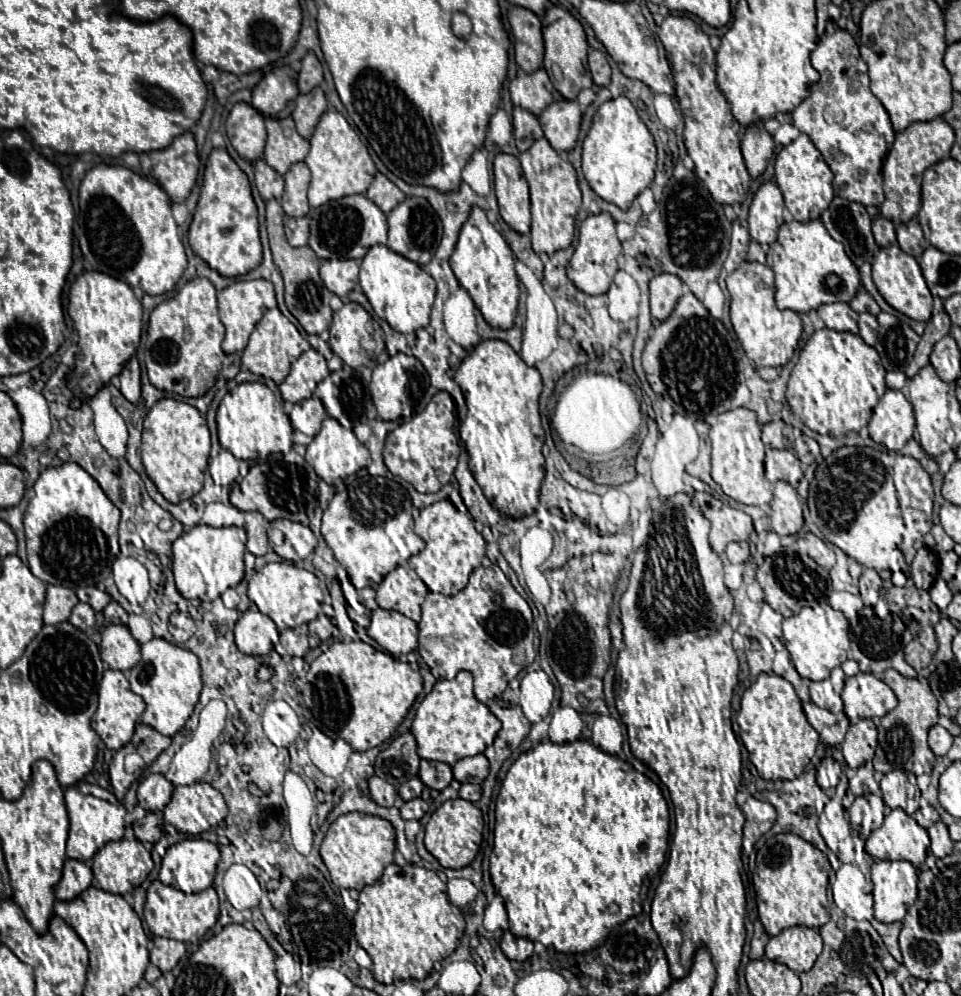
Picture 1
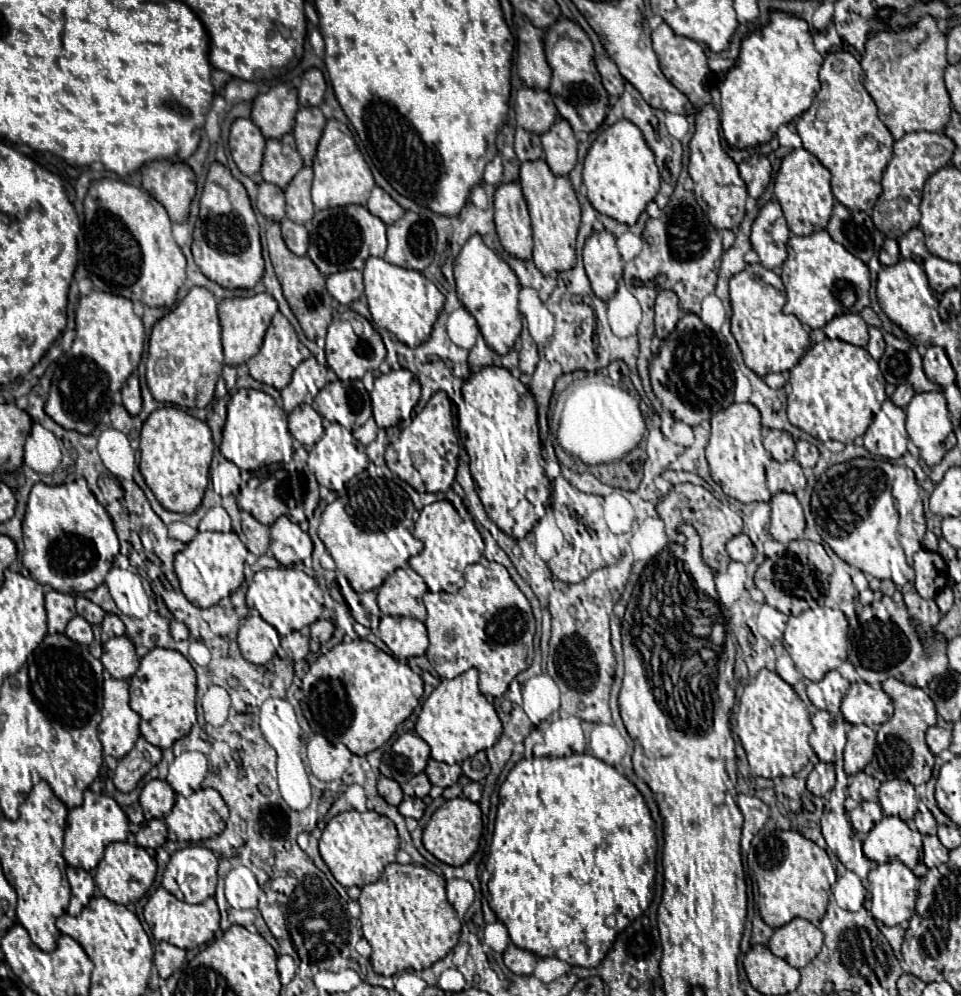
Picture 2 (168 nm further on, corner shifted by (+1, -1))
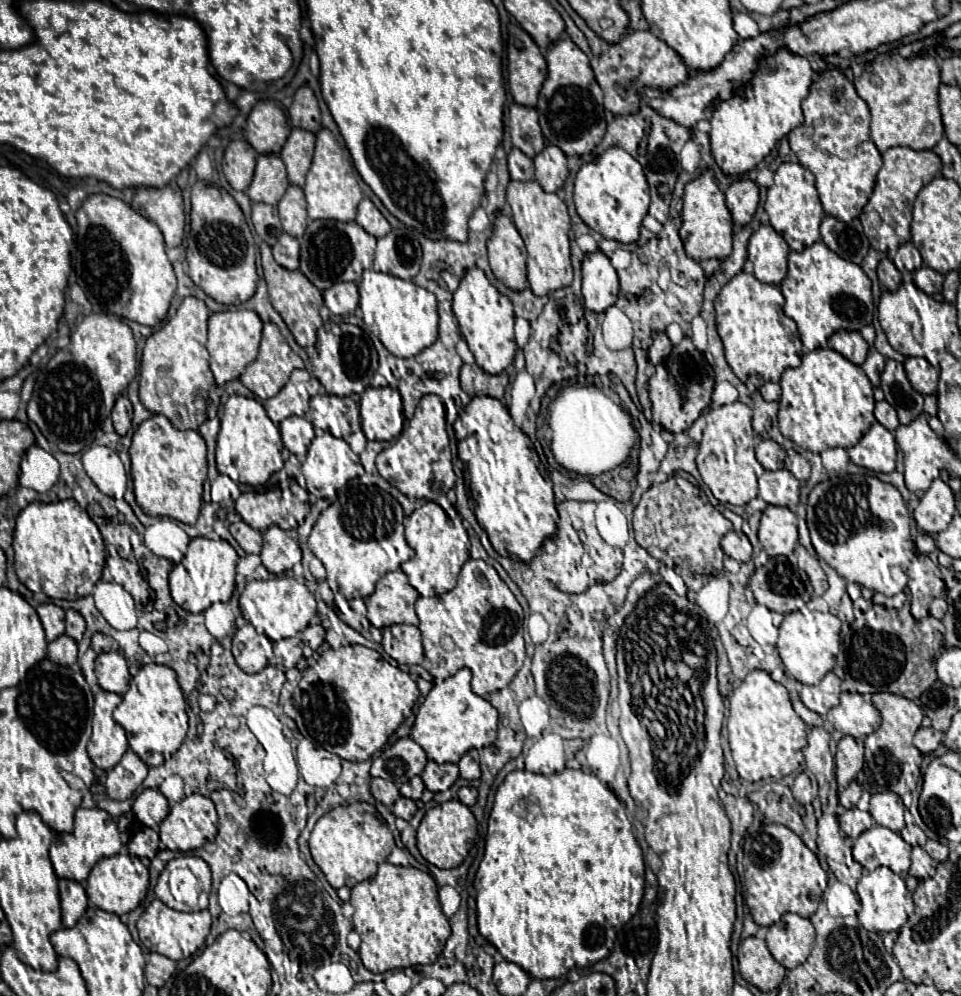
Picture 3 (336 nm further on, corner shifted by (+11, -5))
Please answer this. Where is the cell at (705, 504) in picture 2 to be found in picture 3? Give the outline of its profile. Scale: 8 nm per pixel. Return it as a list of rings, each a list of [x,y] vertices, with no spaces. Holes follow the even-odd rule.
[[[675,475],[665,483],[651,485],[643,495],[633,515],[635,541],[657,561],[675,569],[689,589],[695,591],[703,587],[709,579],[723,573],[723,549],[719,545],[721,537],[733,529],[731,521],[725,519],[707,499],[705,491],[689,483],[687,479]]]

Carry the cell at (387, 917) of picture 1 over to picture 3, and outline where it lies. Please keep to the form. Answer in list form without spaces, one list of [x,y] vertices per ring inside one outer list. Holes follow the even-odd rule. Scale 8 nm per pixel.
[[[381,863],[375,877],[357,883],[351,889],[351,901],[355,907],[353,927],[361,935],[359,957],[363,965],[371,973],[385,973],[391,969],[405,969],[411,965],[429,965],[433,963],[445,947],[447,937],[451,935],[451,927],[447,917],[441,911],[441,903],[437,899],[437,885],[431,875],[415,869],[415,867],[399,867],[391,863]]]

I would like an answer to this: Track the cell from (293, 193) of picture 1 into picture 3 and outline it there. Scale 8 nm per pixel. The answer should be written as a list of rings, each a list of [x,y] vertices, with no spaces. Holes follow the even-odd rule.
[[[289,185],[283,199],[279,201],[279,217],[287,235],[301,239],[307,227],[307,211],[305,211],[305,195],[301,187]]]

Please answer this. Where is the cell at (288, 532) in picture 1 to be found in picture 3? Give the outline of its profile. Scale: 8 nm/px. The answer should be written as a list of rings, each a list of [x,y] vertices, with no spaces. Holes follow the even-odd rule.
[[[269,527],[263,533],[263,549],[261,549],[261,561],[267,567],[269,573],[281,575],[293,565],[301,561],[301,549],[295,539],[291,539],[283,529]]]

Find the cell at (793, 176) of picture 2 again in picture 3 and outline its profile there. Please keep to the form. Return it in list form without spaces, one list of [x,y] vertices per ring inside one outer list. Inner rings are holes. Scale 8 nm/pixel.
[[[783,163],[775,171],[775,183],[767,193],[765,211],[769,215],[771,227],[787,241],[793,251],[803,251],[819,241],[819,223],[823,221],[825,211],[815,189],[815,177],[803,165]]]

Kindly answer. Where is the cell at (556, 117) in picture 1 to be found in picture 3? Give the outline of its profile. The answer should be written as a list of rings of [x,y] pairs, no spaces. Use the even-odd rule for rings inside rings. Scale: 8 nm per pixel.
[[[547,145],[535,157],[535,177],[543,191],[557,193],[563,187],[567,175],[569,175],[567,157],[563,155],[563,151],[559,151],[559,147]]]

